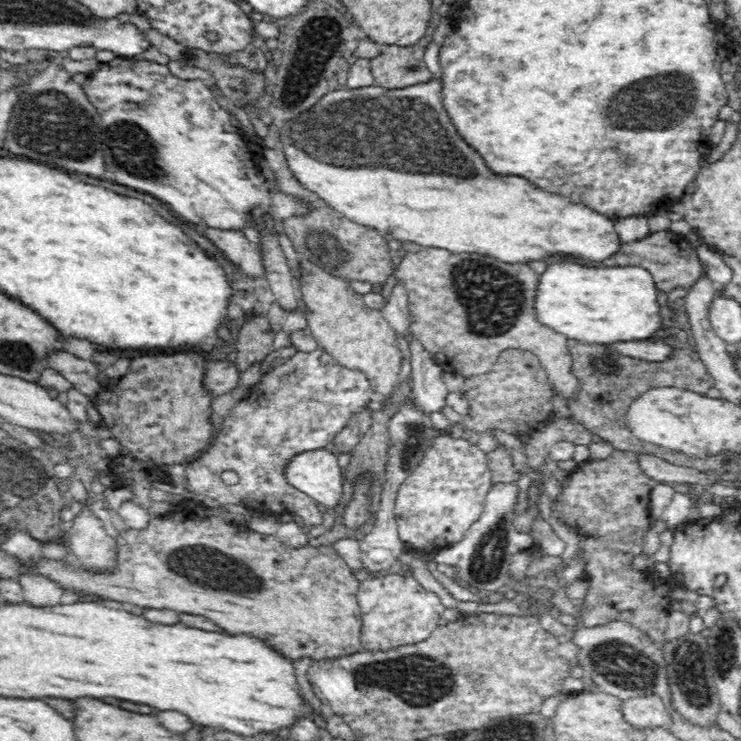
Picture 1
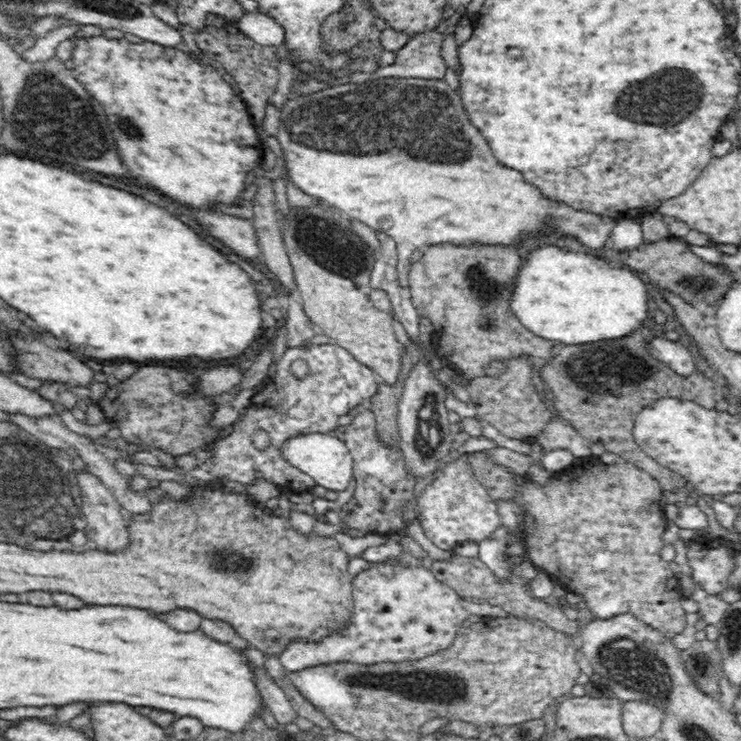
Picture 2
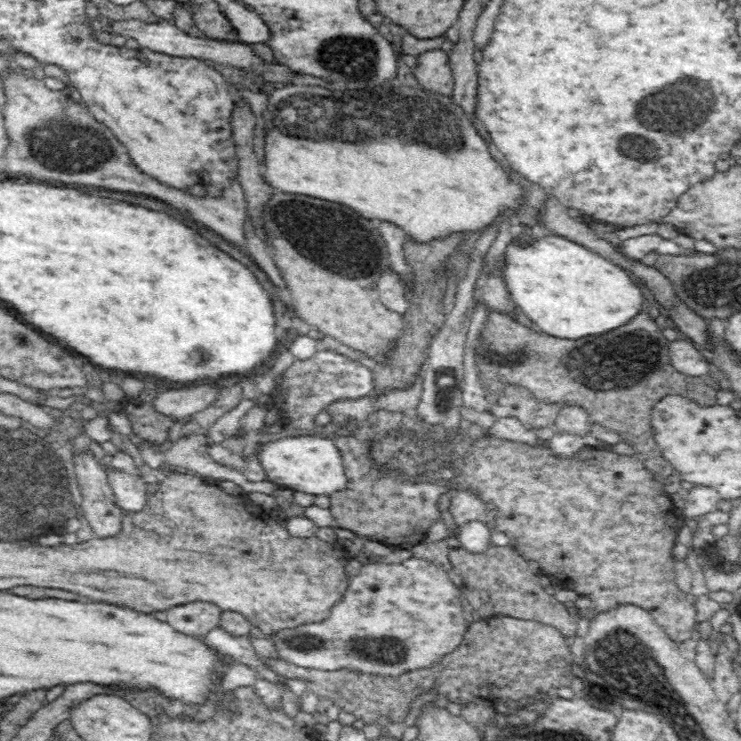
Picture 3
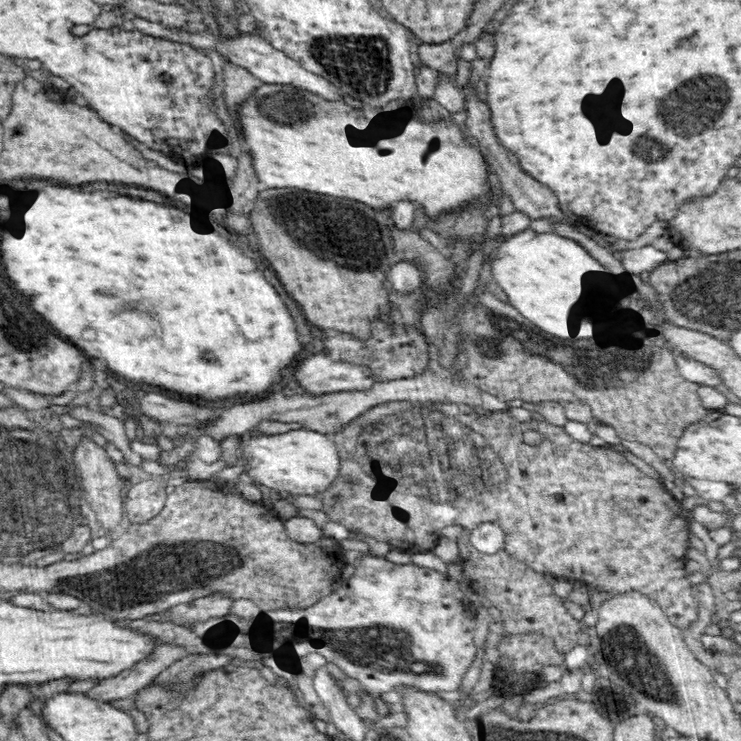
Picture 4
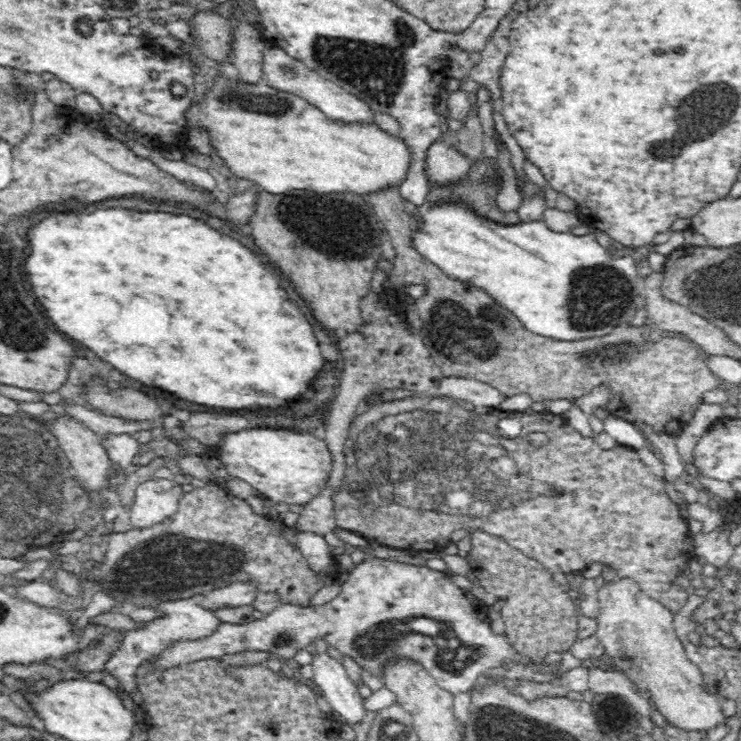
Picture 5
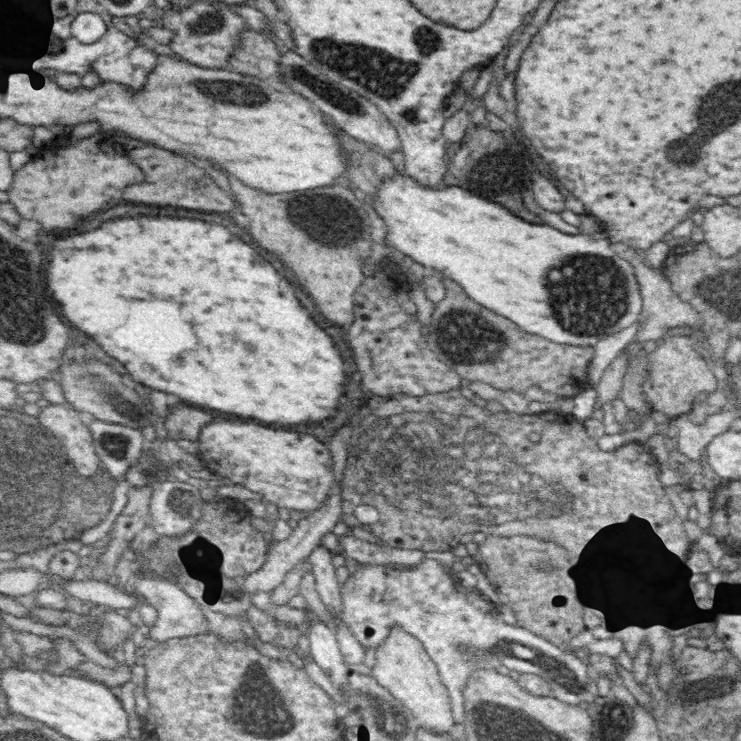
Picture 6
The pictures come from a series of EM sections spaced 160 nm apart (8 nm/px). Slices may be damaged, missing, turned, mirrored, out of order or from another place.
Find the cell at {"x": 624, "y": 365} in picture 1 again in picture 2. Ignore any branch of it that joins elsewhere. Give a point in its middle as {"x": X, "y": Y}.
{"x": 598, "y": 387}

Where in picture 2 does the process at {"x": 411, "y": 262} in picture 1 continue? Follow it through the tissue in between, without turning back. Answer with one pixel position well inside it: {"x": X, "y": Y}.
{"x": 466, "y": 296}

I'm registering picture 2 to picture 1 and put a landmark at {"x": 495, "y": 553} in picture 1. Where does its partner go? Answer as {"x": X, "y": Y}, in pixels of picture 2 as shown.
{"x": 502, "y": 560}

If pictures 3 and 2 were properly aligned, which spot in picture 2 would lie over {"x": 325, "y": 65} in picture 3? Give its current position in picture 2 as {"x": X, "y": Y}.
{"x": 328, "y": 68}

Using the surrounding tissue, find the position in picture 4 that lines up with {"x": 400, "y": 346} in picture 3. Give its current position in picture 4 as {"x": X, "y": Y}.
{"x": 403, "y": 341}

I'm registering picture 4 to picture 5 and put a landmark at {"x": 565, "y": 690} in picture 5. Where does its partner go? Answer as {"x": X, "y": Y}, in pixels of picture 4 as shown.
{"x": 568, "y": 694}

